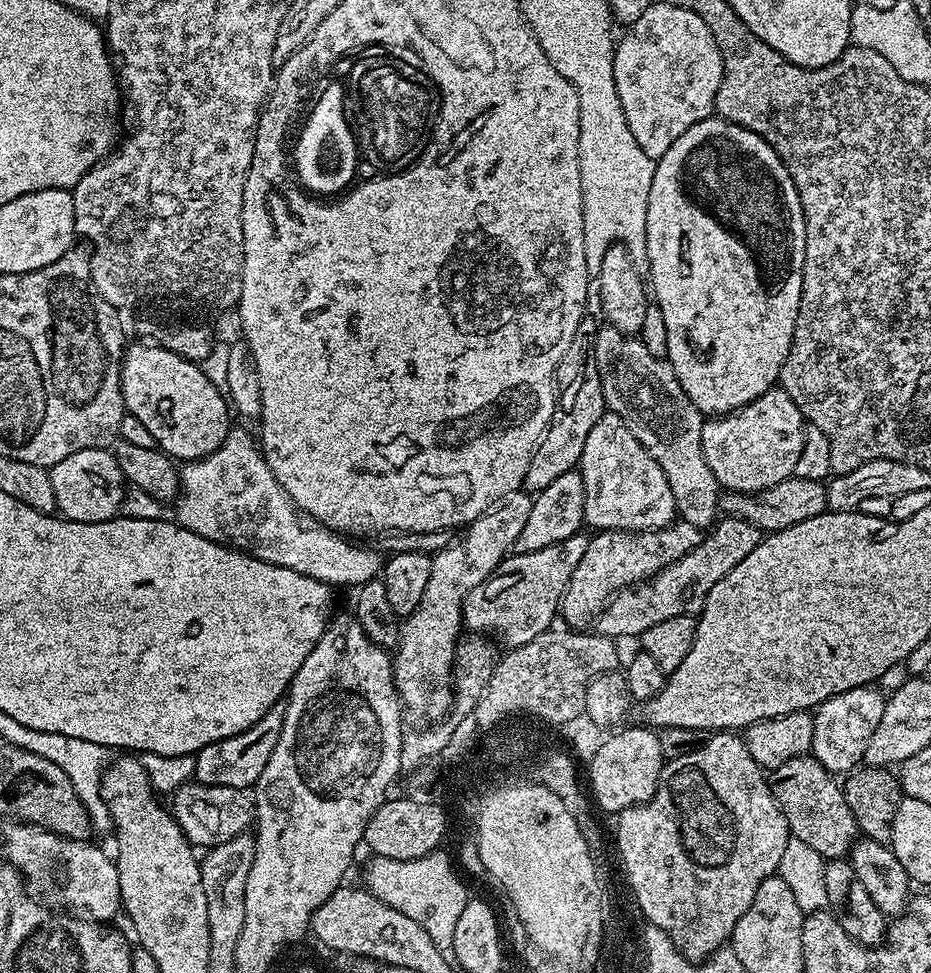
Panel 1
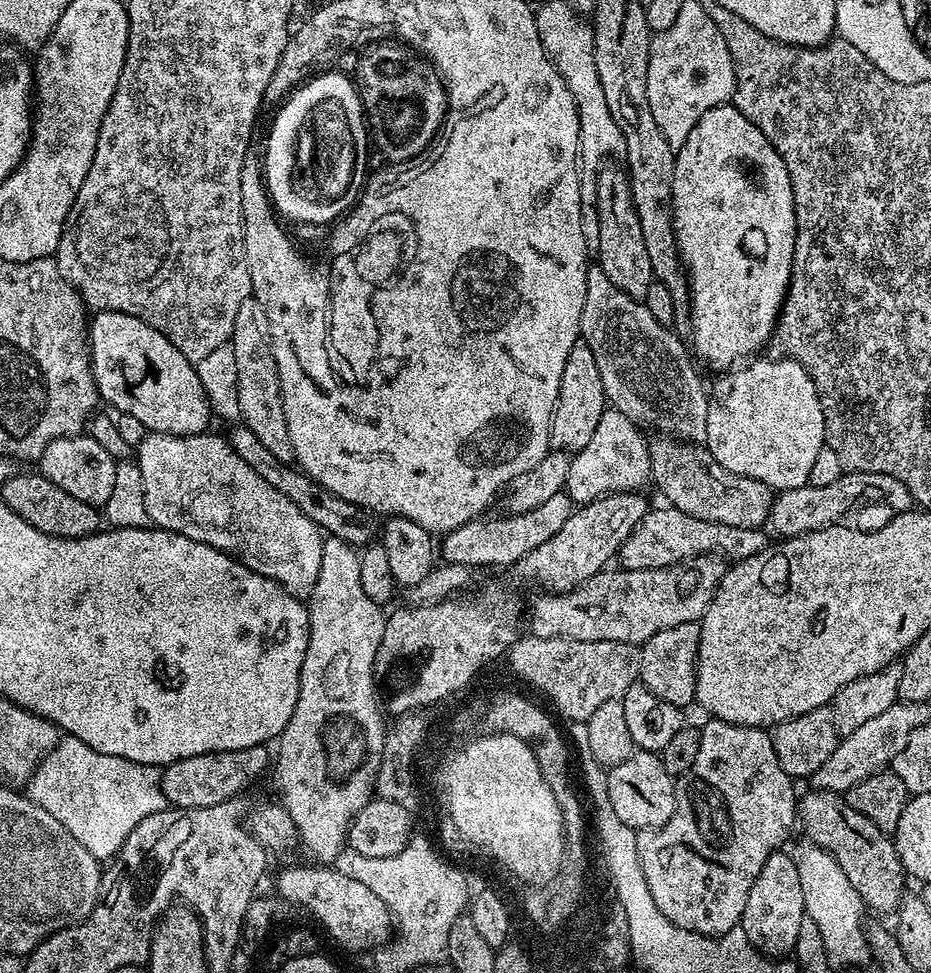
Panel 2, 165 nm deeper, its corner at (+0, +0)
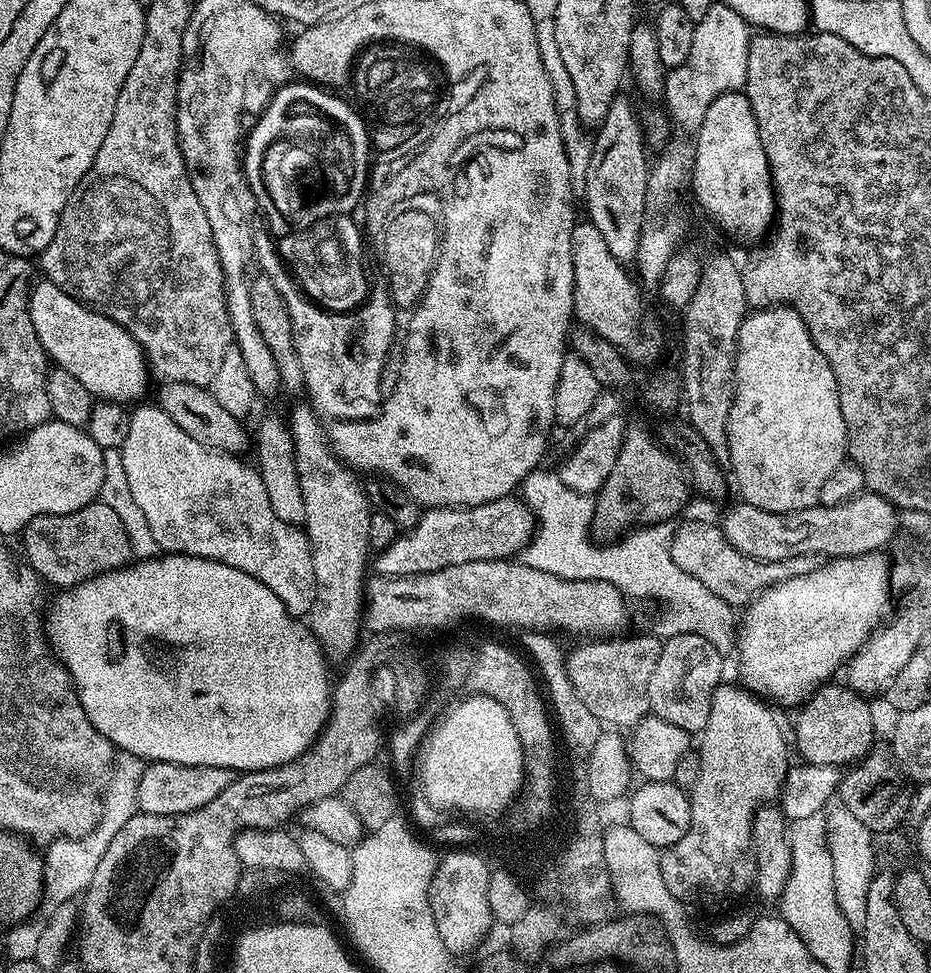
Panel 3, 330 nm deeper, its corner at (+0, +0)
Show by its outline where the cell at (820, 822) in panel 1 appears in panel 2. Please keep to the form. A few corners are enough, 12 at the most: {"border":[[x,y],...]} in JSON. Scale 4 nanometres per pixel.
{"border":[[843,795],[799,797],[803,835],[871,911],[895,913],[906,873],[889,833]]}

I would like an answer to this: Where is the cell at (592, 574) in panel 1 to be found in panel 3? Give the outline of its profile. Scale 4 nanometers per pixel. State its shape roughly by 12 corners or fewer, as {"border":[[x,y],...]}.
{"border":[[688,520],[672,561],[710,594],[746,606],[763,588],[806,574],[815,556],[755,560],[721,527]]}

